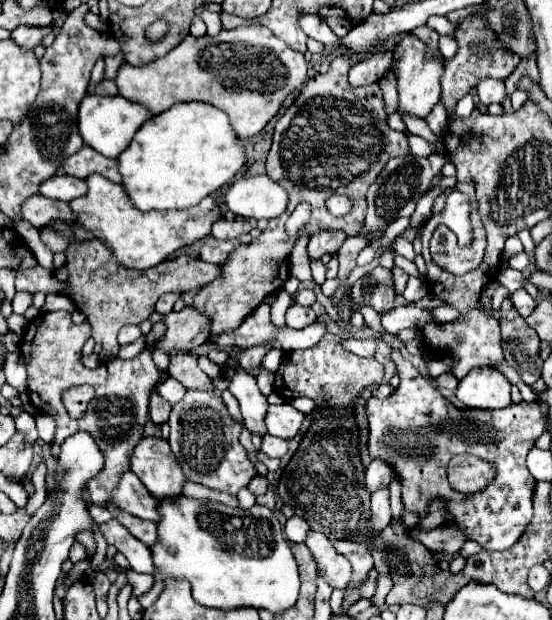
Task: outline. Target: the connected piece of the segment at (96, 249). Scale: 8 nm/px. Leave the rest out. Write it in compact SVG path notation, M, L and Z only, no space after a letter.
M88 240L80 244L72 244L66 252L66 268L68 268L68 280L62 284L56 280L54 274L48 270L36 266L32 270L18 270L16 272L16 290L28 290L28 292L42 292L42 294L68 294L80 312L86 314L88 324L92 326L92 338L102 344L102 358L114 358L118 354L116 350L116 336L118 330L126 324L142 324L148 320L148 316L154 312L156 300L166 292L190 292L206 286L216 276L220 276L218 264L208 264L204 260L194 258L174 258L164 260L158 266L152 266L148 270L134 270L124 268L108 246L100 240Z

